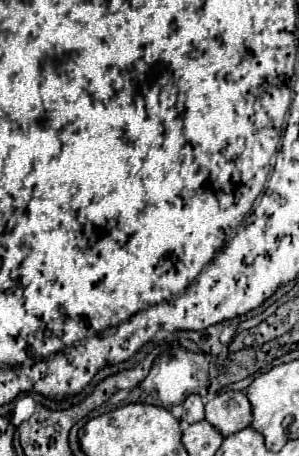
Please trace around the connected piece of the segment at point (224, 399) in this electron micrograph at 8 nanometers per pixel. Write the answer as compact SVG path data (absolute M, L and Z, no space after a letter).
M220 392L206 404L206 420L222 436L230 436L250 426L252 406L244 392Z

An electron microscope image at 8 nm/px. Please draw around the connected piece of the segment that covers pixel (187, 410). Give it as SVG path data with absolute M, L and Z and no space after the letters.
M196 394L188 396L188 398L184 400L182 408L184 408L184 420L188 420L190 424L204 420L204 404L202 404L200 396L196 396Z

